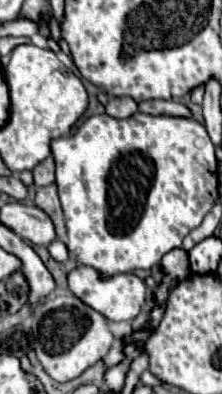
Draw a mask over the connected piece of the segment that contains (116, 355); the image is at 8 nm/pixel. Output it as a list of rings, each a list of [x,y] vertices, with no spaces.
[[[116,340],[116,342],[112,344],[112,348],[110,348],[110,352],[102,358],[102,362],[104,362],[106,366],[114,366],[114,364],[118,364],[122,358],[124,358],[124,354],[122,354],[122,346],[120,346],[120,342]]]

